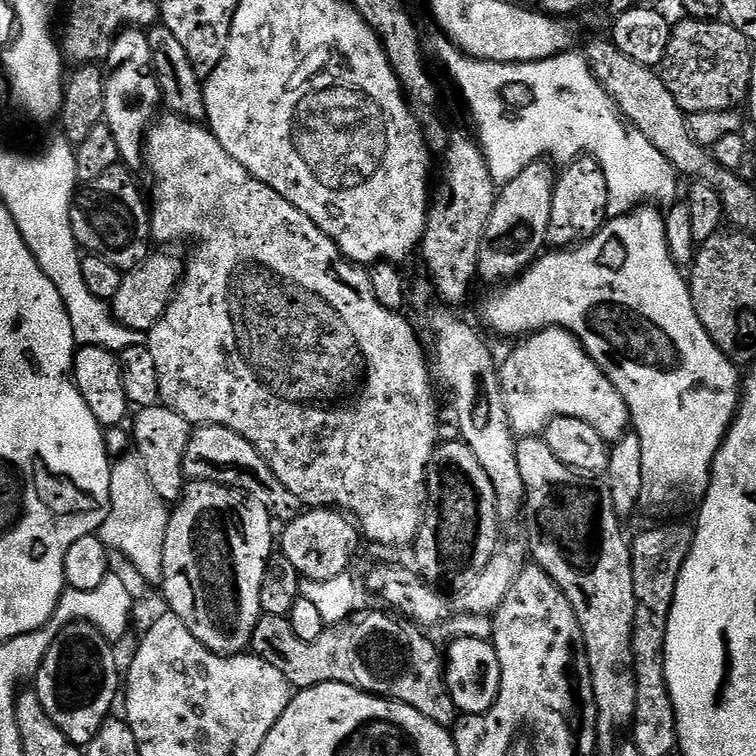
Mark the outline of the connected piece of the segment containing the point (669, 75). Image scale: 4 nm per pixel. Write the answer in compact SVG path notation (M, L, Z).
M684 18L672 29L670 46L666 46L658 74L685 114L736 110L752 84L752 48L746 34L733 24L719 19Z

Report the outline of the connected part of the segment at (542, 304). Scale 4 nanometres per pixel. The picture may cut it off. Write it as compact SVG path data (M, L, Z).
M641 206L633 208L624 216L609 219L604 227L600 228L596 236L589 237L583 243L563 250L548 250L541 254L533 264L521 272L515 280L497 287L484 300L484 320L500 336L516 336L524 338L533 332L540 332L544 328L564 328L575 336L576 341L584 347L586 354L610 378L614 390L622 394L628 407L631 427L634 435L642 442L642 490L640 491L641 509L645 508L652 516L668 518L671 512L680 512L692 503L703 501L704 493L708 491L708 478L712 475L712 463L720 449L724 435L736 418L736 410L740 406L742 395L742 372L737 365L728 359L728 355L706 334L706 326L698 318L694 310L692 295L688 289L688 281L682 268L672 261L670 250L667 248L665 213L656 206Z

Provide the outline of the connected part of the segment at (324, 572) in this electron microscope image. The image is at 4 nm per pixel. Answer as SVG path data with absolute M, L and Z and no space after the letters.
M308 508L283 525L284 533L279 533L278 548L294 565L304 580L329 580L345 575L356 547L362 544L362 533L345 513L335 508Z

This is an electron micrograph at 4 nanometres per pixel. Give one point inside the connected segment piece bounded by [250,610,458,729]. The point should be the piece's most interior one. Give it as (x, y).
(371, 651)

